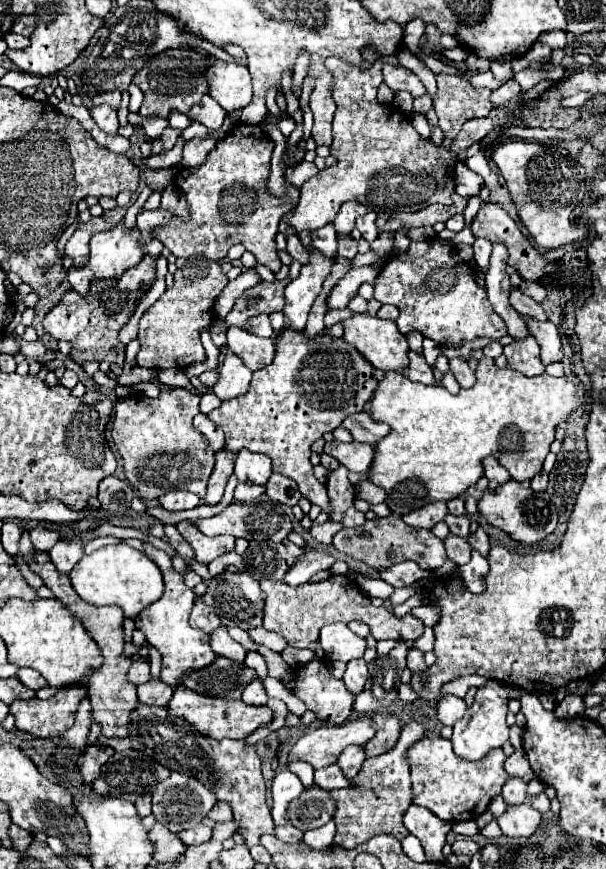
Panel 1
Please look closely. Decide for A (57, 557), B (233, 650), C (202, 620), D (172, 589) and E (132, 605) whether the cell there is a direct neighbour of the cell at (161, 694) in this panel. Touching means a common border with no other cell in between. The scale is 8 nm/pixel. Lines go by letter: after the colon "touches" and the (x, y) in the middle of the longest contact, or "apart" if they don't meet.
A: apart
B: apart
C: apart
D: touches (167, 684)
E: apart

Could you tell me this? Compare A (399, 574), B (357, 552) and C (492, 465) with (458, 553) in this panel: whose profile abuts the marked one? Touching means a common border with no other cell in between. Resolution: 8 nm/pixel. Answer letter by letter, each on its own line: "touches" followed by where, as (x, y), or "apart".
A: apart
B: touches (445, 548)
C: apart

